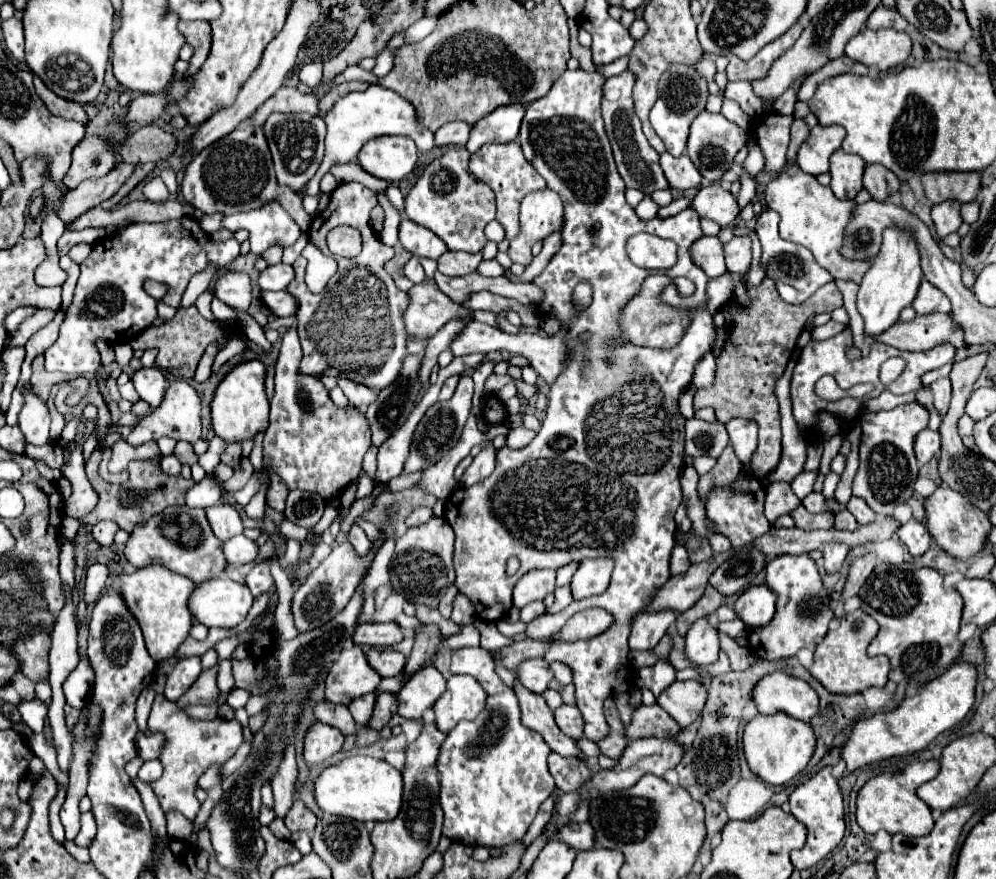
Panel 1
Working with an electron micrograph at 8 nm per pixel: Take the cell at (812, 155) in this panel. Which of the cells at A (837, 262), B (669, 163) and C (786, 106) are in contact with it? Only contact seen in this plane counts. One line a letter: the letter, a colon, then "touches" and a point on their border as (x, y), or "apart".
A: touches (803, 170)
B: apart
C: apart

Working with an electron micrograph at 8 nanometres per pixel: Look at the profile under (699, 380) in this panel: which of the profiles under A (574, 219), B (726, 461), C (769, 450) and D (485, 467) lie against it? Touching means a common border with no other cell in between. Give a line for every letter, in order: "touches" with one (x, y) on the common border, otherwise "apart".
A: touches (696, 363)
B: apart
C: touches (713, 378)
D: apart

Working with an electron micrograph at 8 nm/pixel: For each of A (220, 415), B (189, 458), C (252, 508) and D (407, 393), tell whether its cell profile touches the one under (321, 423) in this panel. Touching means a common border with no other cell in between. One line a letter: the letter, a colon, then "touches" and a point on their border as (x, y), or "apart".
A: touches (268, 416)
B: apart
C: touches (255, 494)
D: touches (369, 427)

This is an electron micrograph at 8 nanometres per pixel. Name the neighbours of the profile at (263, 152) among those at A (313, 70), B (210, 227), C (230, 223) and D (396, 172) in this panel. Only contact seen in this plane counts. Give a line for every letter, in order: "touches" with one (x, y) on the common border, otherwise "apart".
A: apart
B: touches (214, 213)
C: touches (262, 206)
D: apart

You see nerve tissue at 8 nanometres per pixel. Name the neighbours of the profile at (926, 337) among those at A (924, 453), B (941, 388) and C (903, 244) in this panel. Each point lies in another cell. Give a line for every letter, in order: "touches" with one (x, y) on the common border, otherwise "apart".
A: apart
B: apart
C: touches (886, 329)

